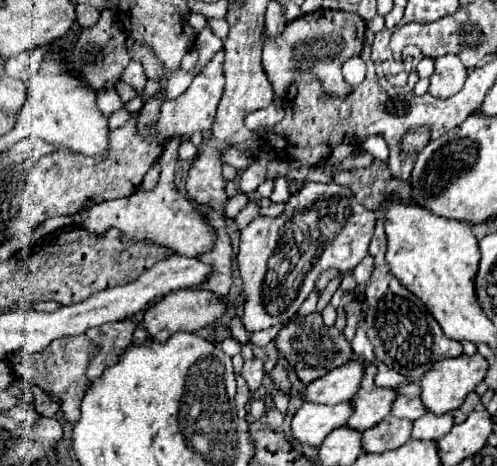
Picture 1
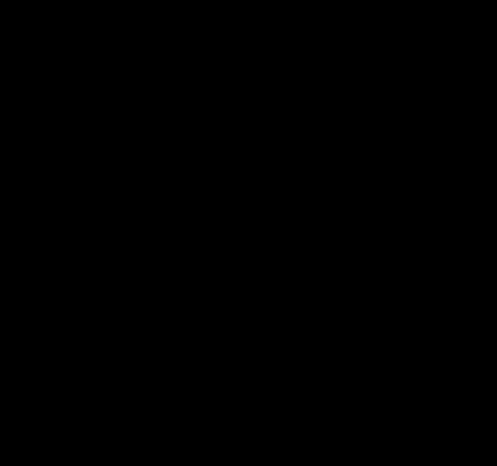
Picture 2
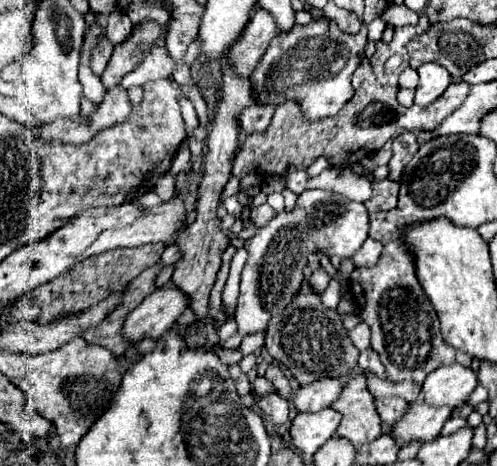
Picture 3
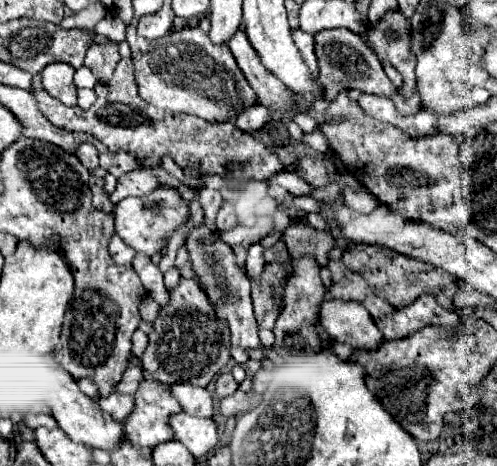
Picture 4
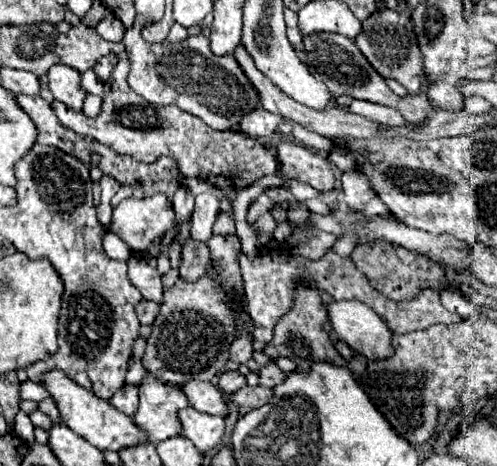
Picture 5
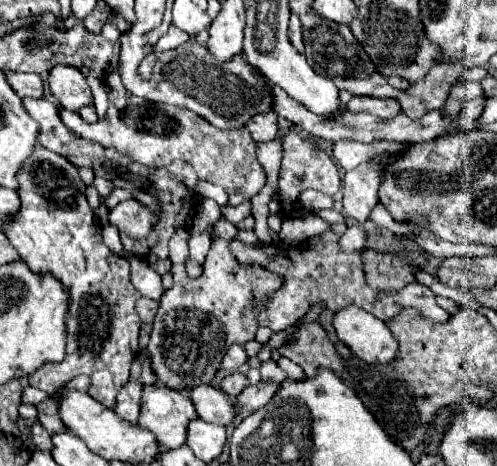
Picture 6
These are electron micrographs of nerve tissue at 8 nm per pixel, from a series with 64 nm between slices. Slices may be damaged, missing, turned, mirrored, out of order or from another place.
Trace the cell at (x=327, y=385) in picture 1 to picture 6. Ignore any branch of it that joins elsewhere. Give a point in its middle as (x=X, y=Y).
(x=212, y=406)

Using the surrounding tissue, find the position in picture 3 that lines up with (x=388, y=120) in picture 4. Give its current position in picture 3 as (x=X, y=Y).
(x=109, y=118)

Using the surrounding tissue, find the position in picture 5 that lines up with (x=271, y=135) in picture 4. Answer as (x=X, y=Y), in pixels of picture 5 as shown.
(x=267, y=135)

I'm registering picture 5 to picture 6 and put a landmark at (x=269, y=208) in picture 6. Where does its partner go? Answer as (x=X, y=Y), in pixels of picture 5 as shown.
(x=265, y=207)

